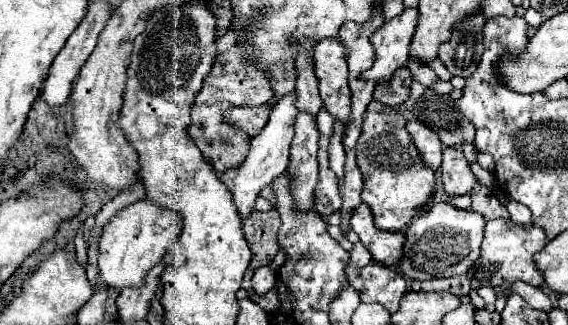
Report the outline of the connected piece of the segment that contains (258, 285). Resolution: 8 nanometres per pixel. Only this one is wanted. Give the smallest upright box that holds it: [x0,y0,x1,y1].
[252,265,276,297]

